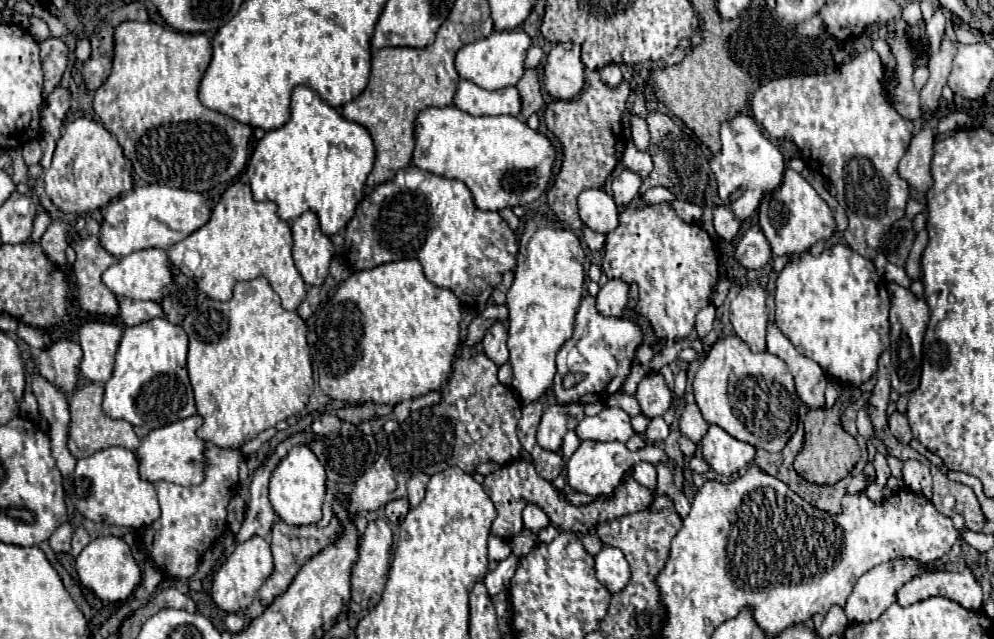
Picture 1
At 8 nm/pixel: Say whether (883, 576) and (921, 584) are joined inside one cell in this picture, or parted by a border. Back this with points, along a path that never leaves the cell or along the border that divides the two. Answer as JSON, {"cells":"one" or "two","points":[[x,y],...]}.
{"cells":"two","points":[[896,602],[896,593],[898,592],[898,589],[901,589],[910,579],[916,577],[916,575],[921,574],[921,572],[924,571],[924,569]]}

